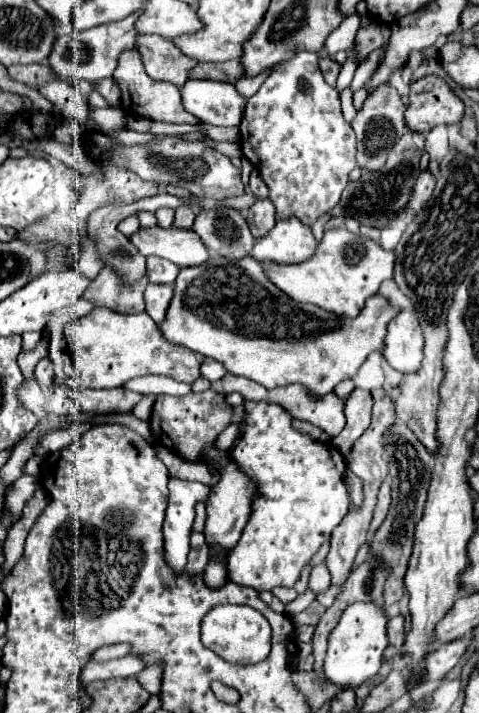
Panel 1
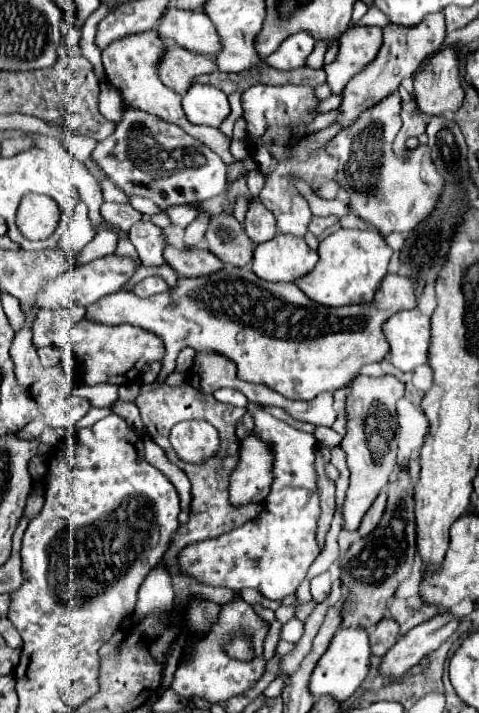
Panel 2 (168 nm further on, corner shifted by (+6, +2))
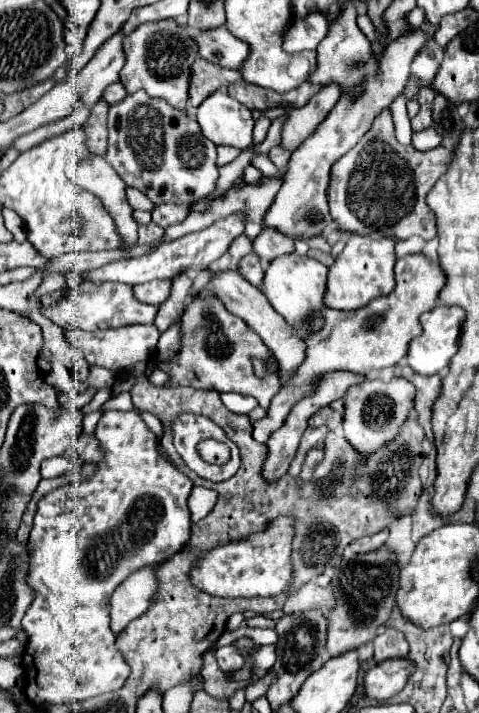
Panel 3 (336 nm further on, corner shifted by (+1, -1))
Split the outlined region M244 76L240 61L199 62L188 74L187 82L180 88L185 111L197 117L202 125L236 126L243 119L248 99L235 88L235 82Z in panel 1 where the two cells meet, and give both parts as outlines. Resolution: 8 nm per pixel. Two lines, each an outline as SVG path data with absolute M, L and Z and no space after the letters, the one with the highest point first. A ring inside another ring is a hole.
M240 61L199 62L188 74L188 79L219 81L235 84L244 76Z
M187 79L180 93L185 111L197 117L203 126L240 125L248 101L229 82Z

